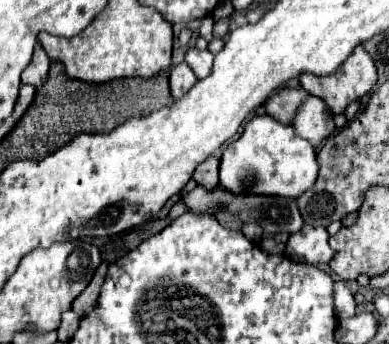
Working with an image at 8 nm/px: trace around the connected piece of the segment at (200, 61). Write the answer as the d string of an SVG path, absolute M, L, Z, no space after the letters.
M191 48L185 54L185 62L191 66L191 70L195 72L197 78L205 78L211 74L211 66L213 66L213 54L209 50L197 50Z

